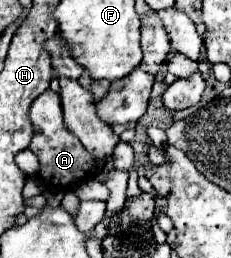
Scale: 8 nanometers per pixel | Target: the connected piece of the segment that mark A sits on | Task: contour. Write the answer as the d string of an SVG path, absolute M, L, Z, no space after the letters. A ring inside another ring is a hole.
M46 90L44 94L40 94L32 106L32 126L34 126L34 136L32 136L32 144L30 150L38 156L40 160L40 180L48 186L48 188L70 188L72 184L76 184L78 180L84 178L92 178L94 170L96 170L96 160L92 160L92 154L80 144L80 140L68 132L68 128L62 124L62 106L60 106L60 98L56 92Z

